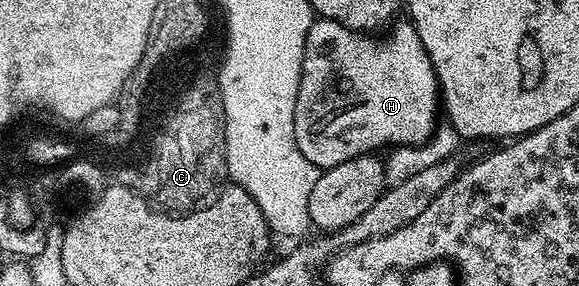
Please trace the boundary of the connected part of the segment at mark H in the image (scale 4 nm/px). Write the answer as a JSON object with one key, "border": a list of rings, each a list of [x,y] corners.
{"border":[[[314,18],[311,29],[307,33],[299,93],[295,101],[295,141],[299,145],[299,153],[303,153],[303,157],[307,157],[307,161],[311,161],[311,165],[315,165],[318,169],[328,169],[335,165],[343,165],[343,161],[351,161],[360,155],[380,152],[380,147],[385,147],[384,149],[413,147],[417,143],[426,143],[428,139],[433,138],[433,130],[439,126],[440,103],[441,92],[437,85],[437,74],[431,65],[431,57],[427,57],[427,49],[423,49],[423,41],[419,41],[419,33],[413,23],[408,21],[394,22],[384,34],[380,37],[374,37],[369,33],[352,31],[350,27],[343,26],[339,21]]]}

